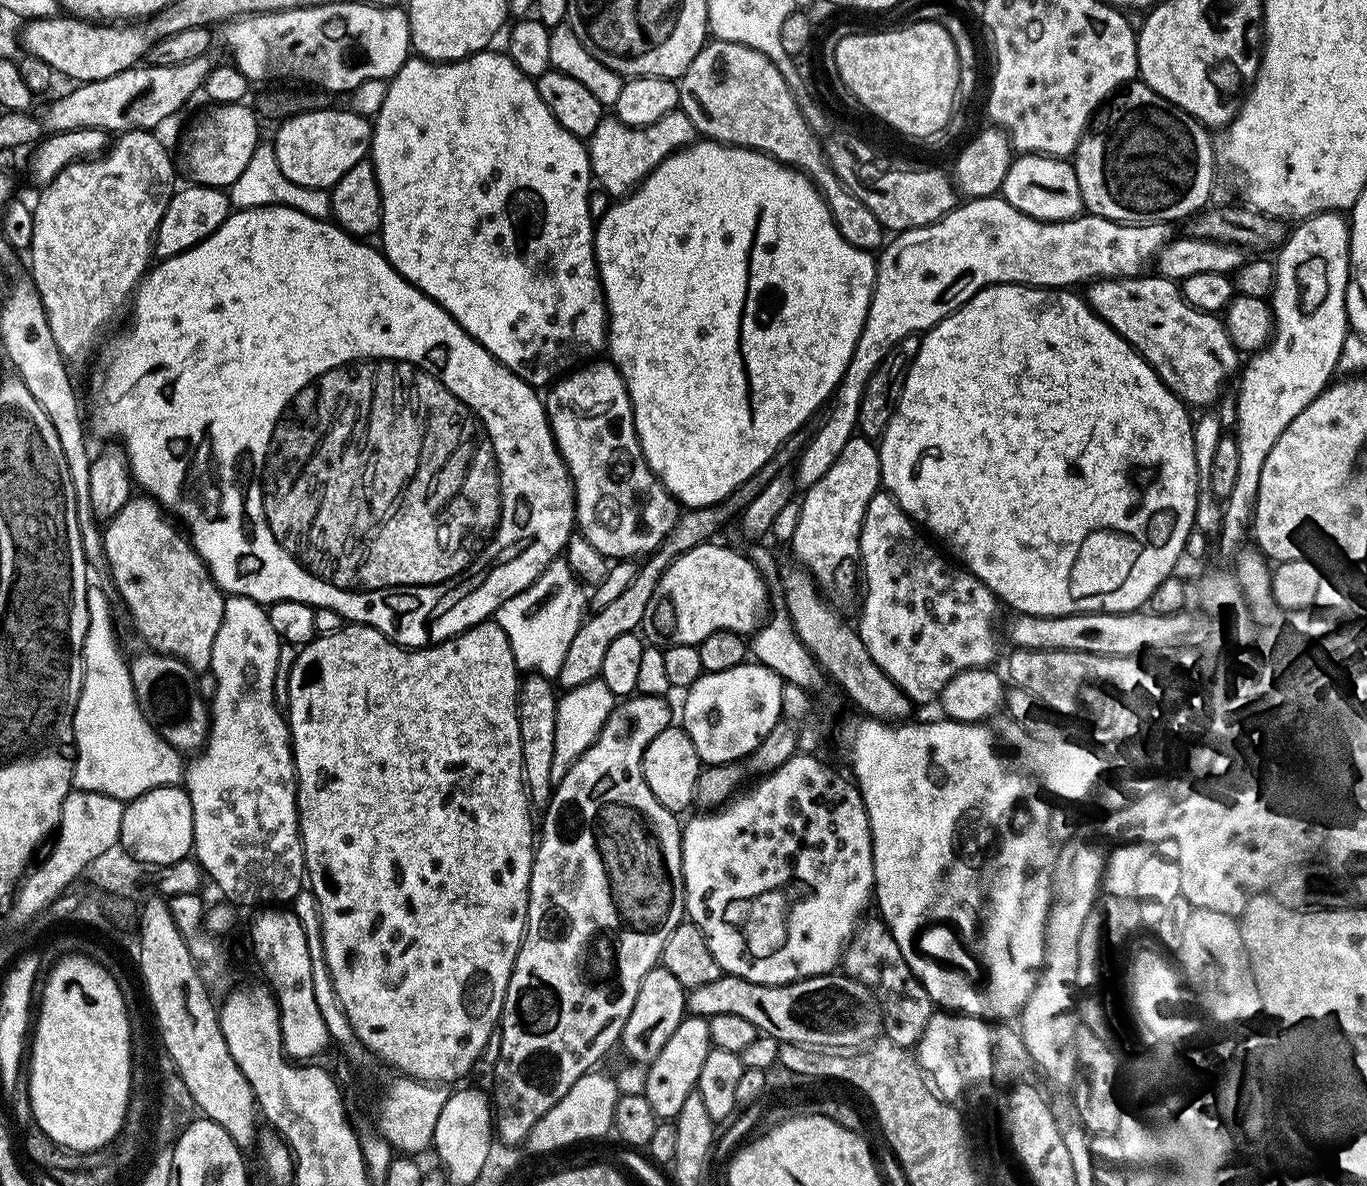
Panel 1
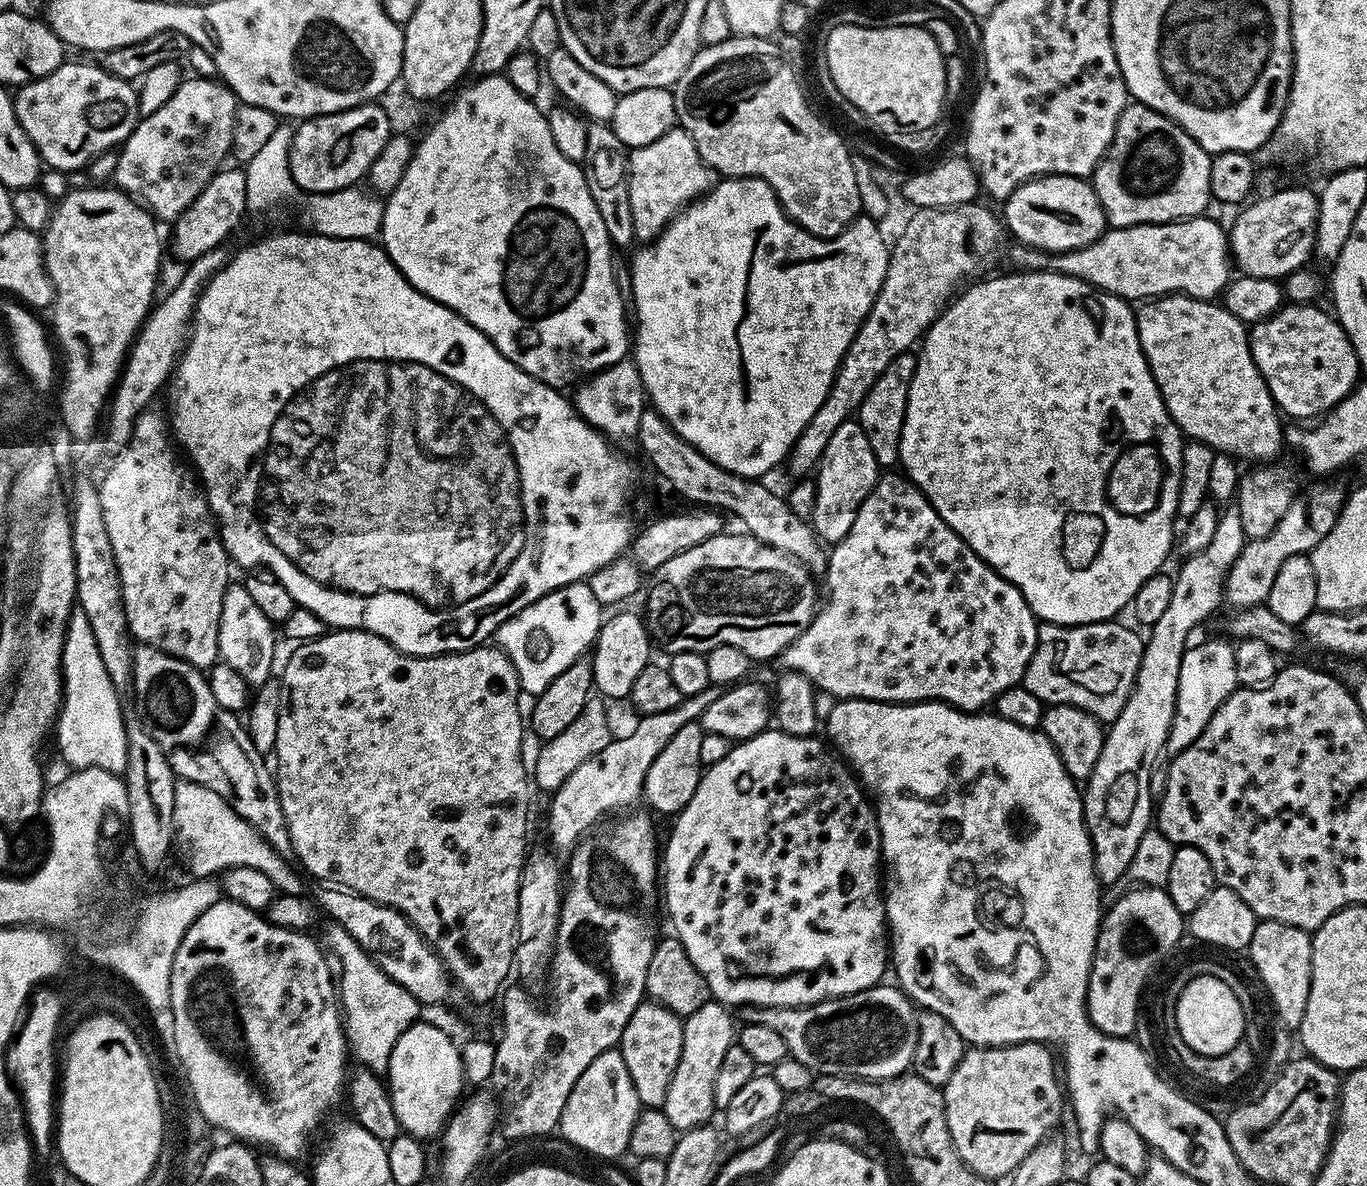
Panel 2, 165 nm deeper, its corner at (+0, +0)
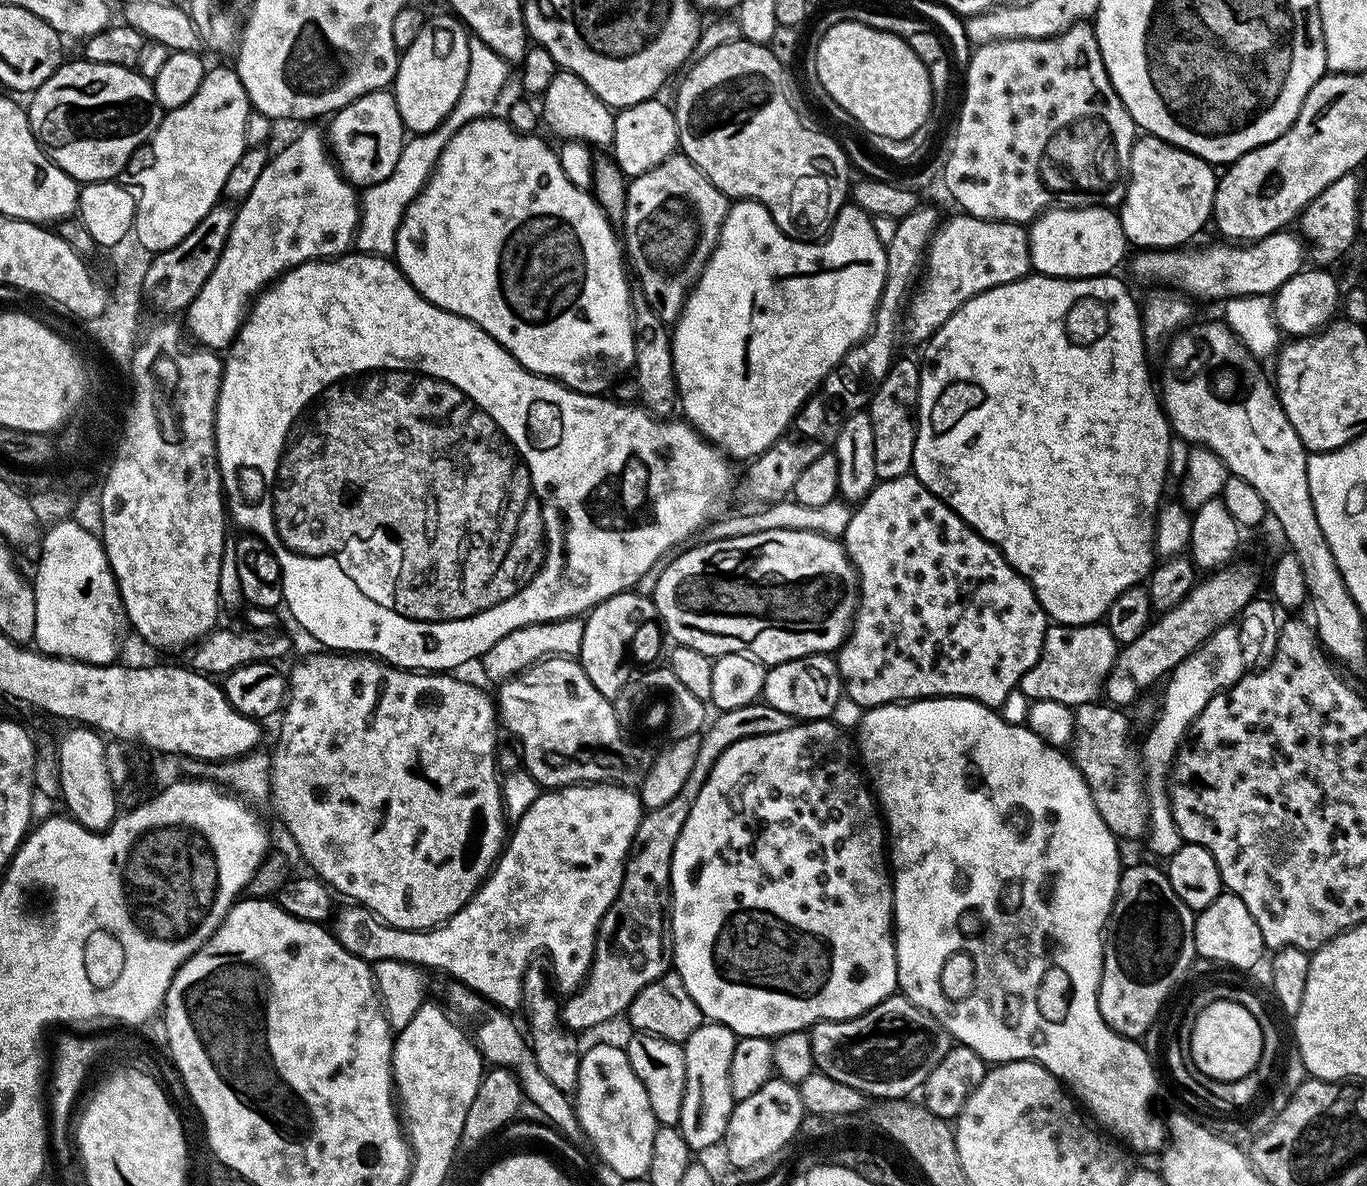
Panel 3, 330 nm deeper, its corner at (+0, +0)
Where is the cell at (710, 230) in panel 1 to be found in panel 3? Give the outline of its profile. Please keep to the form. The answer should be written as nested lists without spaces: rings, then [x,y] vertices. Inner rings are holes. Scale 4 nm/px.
[[[737,200],[729,207],[726,218],[722,222],[722,230],[718,242],[712,251],[712,257],[706,262],[699,278],[691,292],[684,299],[684,308],[680,316],[674,321],[671,329],[672,357],[674,358],[674,374],[676,385],[680,391],[679,411],[683,419],[691,424],[709,444],[715,444],[721,452],[729,457],[751,461],[767,450],[783,432],[788,428],[788,423],[795,418],[800,407],[808,401],[809,396],[816,388],[840,365],[846,353],[859,341],[864,339],[872,326],[872,319],[880,301],[886,278],[886,245],[880,241],[872,225],[872,217],[863,212],[857,204],[848,202],[841,208],[836,220],[832,223],[832,230],[827,236],[814,240],[795,240],[787,236],[774,222],[770,210],[756,200]]]

